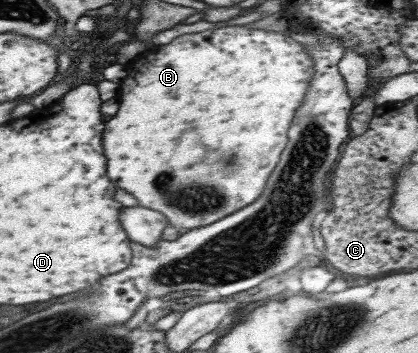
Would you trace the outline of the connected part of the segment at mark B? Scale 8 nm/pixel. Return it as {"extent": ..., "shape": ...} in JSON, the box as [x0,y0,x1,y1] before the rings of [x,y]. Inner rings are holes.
{"extent":[101,25,313,229],"shape":[[[232,25],[179,35],[155,52],[128,62],[124,68],[127,76],[121,80],[119,110],[101,132],[107,178],[113,186],[133,194],[139,206],[157,210],[177,229],[207,226],[251,204],[277,164],[293,112],[309,88],[313,63],[304,45],[293,41],[288,32]]]}

